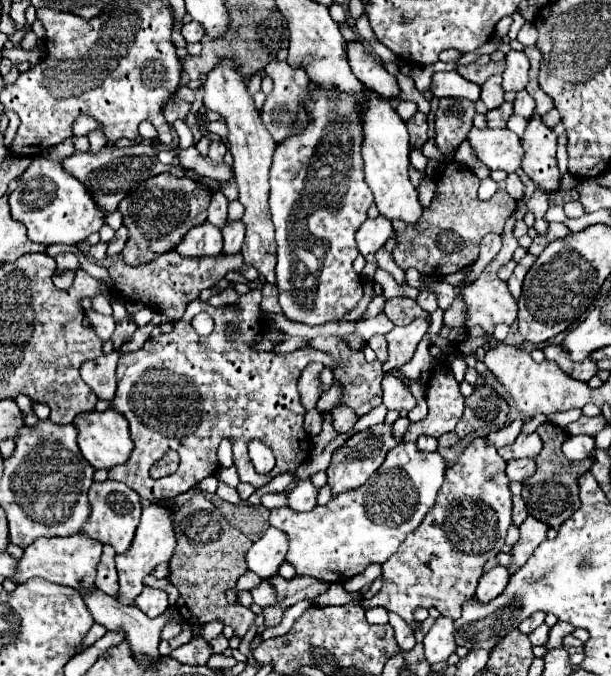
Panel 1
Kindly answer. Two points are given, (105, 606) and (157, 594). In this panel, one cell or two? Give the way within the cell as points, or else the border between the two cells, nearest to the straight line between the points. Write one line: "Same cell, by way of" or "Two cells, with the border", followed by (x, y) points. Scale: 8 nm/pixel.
Two cells, with the border (134, 603), (150, 619), (163, 615), (169, 606)

